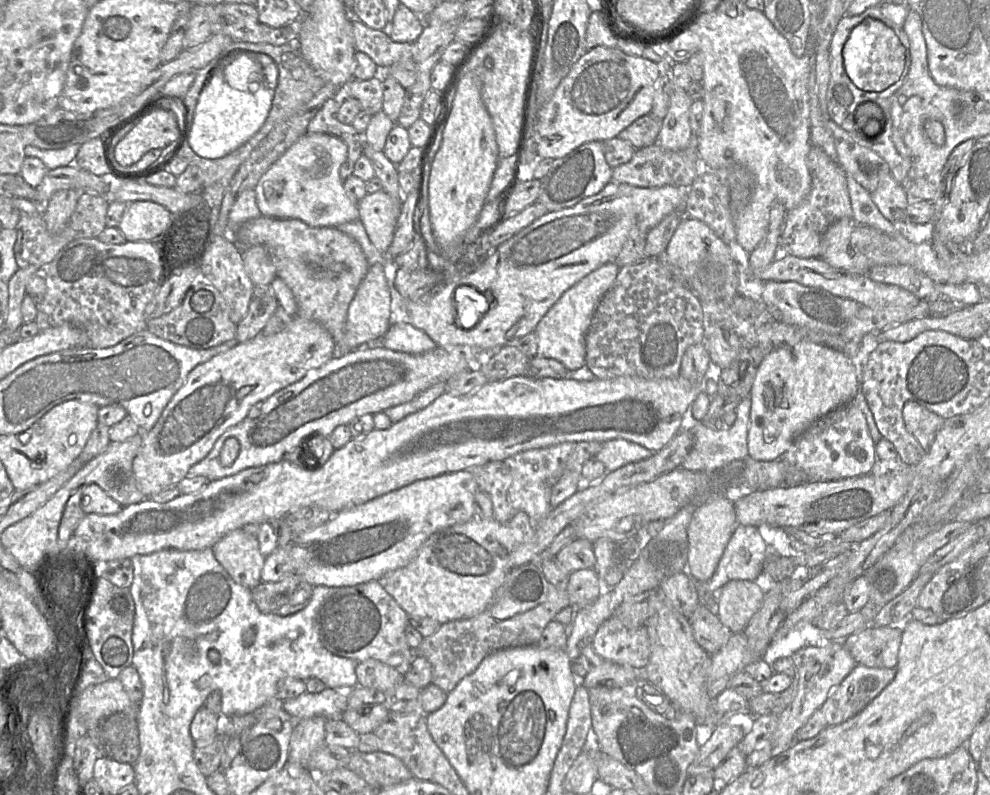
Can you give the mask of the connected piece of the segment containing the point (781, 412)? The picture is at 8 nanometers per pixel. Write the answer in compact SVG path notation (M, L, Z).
M800 341L794 345L784 345L772 350L760 363L756 377L750 392L751 409L750 423L748 430L748 458L758 461L773 461L782 458L786 451L791 447L797 437L799 437L814 421L831 410L851 402L859 390L859 381L856 375L856 368L852 359L840 350L833 349L821 343L813 341Z

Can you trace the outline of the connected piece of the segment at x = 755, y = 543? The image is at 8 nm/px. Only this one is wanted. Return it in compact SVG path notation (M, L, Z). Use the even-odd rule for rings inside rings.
M737 524L713 576L706 581L695 581L696 589L699 594L706 594L731 580L763 580L768 557L769 548L758 527Z

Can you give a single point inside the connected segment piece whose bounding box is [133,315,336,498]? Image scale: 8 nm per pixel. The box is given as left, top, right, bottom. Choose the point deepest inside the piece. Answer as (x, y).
(217, 394)

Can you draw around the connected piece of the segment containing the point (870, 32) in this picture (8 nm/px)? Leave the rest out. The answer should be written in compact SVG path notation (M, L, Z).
M868 17L852 29L843 48L843 60L847 75L859 89L882 92L900 79L905 67L905 47L892 28Z

